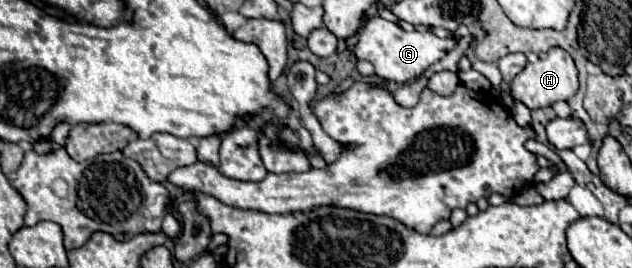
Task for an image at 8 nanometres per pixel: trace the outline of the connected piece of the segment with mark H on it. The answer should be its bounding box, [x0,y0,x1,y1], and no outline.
[510,47,578,109]

